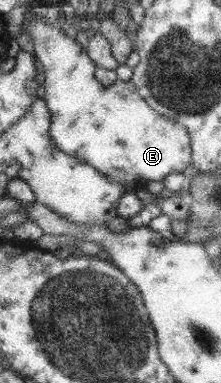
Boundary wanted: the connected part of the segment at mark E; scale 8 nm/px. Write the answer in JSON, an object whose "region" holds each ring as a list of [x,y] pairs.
{"region":[[[33,16],[26,31],[33,39],[33,52],[43,65],[44,100],[51,115],[50,137],[60,151],[95,167],[111,181],[123,183],[127,191],[145,188],[148,181],[159,182],[171,173],[183,173],[192,165],[192,144],[186,127],[154,111],[131,81],[117,79],[107,87],[100,85],[95,77],[97,66],[87,55],[87,48],[75,40],[62,22],[51,24]]]}

